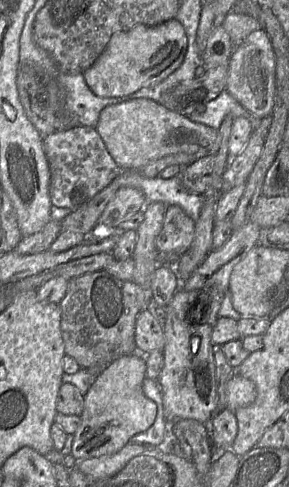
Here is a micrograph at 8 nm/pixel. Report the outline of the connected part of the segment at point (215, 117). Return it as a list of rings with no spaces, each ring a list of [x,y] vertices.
[[[226,89],[204,106],[205,111],[203,113],[192,112],[187,117],[193,122],[201,123],[216,130],[219,129],[226,116],[252,118],[249,111],[243,108]]]

